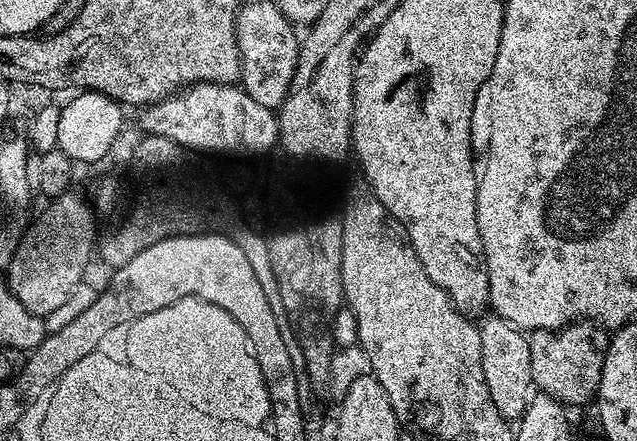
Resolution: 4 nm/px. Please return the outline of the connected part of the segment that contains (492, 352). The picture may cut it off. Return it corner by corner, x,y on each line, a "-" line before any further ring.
496,316
486,317
480,323
479,329
483,352
483,380
487,380
491,401
494,402
495,408
499,408
503,417
519,420
524,416
525,408
531,401
529,390
534,389
531,376
531,348
526,331
519,330
507,319

